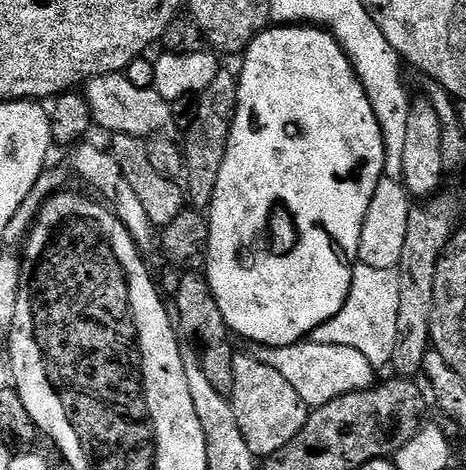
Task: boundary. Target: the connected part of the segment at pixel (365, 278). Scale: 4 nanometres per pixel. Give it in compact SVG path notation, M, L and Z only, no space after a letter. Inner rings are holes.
M358 263L353 266L351 287L342 309L322 324L322 344L358 349L371 366L387 362L388 352L396 343L395 313L398 311L399 276L388 270Z

